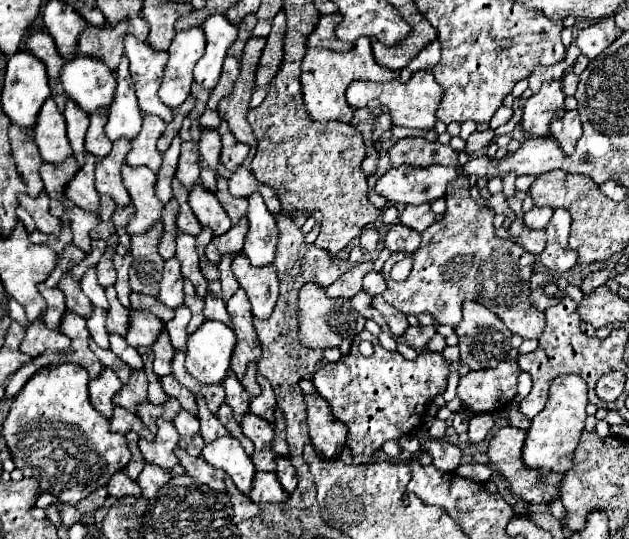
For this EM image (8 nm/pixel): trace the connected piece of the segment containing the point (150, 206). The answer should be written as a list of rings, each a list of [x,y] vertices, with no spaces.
[[[123,166],[121,168],[123,184],[131,196],[131,204],[135,208],[133,218],[129,218],[129,234],[143,234],[145,230],[151,228],[155,220],[161,218],[161,200],[155,196],[155,172],[149,170],[147,166]]]

